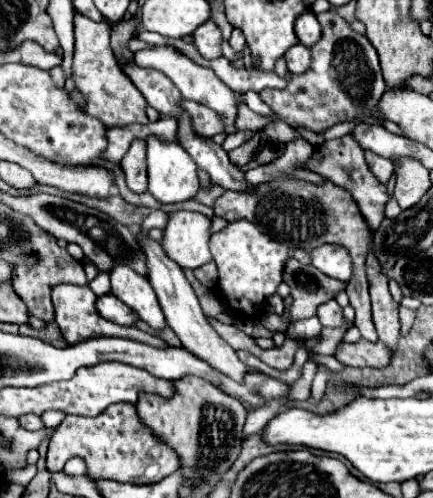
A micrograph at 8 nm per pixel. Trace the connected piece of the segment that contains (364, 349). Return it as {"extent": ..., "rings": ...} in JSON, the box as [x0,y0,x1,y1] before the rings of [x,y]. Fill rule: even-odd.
{"extent":[336,341,392,367],"rings":[[[356,341],[356,343],[340,343],[336,351],[336,359],[348,367],[388,367],[392,361],[392,351],[388,345],[380,345],[380,341]]]}

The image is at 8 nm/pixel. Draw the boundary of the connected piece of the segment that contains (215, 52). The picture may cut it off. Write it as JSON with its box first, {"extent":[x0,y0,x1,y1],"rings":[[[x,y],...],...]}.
{"extent":[194,21,222,59],"rings":[[[204,21],[194,33],[194,45],[198,49],[198,53],[204,57],[204,59],[218,59],[222,55],[222,49],[220,49],[220,43],[222,43],[222,33],[220,29],[216,27],[214,21]]]}

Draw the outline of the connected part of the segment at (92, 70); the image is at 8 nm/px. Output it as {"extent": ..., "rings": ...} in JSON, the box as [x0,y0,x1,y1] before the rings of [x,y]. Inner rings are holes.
{"extent":[72,13,148,127],"rings":[[[76,13],[74,17],[74,33],[76,33],[76,51],[72,77],[76,89],[84,97],[84,113],[92,113],[92,117],[100,119],[106,127],[112,125],[130,125],[130,123],[148,123],[146,117],[146,101],[144,95],[132,85],[124,71],[120,69],[112,49],[110,49],[110,25],[106,21],[92,21],[84,15]]]}

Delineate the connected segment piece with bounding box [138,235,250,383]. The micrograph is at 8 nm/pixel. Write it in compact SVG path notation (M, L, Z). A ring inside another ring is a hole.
M138 235L142 247L144 247L144 253L146 253L146 259L148 259L148 279L158 295L158 301L160 301L160 307L162 307L162 313L166 317L166 323L172 327L172 331L176 333L176 337L180 339L182 347L188 349L192 355L196 355L198 359L206 361L212 369L224 373L226 377L230 377L232 381L236 383L244 383L244 377L250 373L250 367L244 365L236 351L208 325L202 309L200 309L200 303L198 303L198 297L192 289L192 285L186 281L184 277L184 271L180 269L180 265L176 265L172 259L166 257L166 253L162 251L160 243L158 241L152 241L150 237L146 235Z

